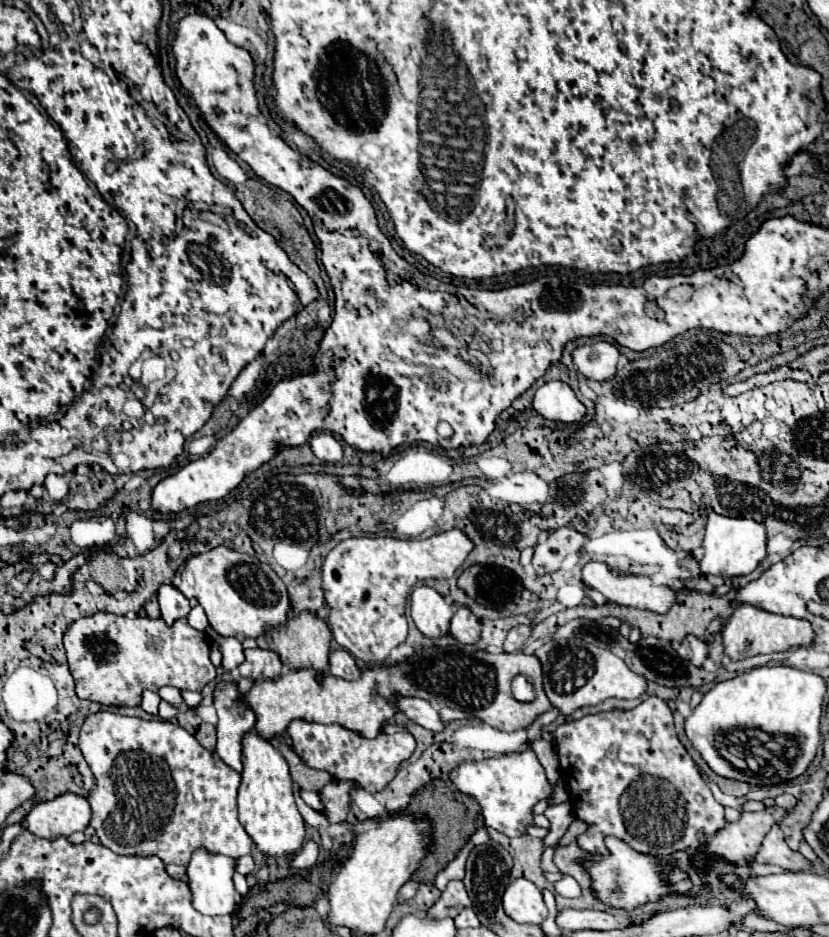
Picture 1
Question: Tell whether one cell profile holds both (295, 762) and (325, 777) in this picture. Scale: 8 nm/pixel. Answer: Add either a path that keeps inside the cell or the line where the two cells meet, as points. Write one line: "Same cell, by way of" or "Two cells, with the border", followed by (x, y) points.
Same cell, by way of (296, 768)

